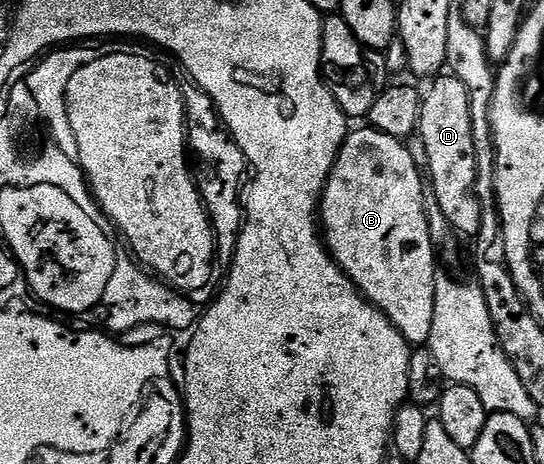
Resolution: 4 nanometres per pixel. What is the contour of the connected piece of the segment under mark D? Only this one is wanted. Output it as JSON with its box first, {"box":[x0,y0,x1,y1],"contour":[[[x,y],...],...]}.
{"box":[417,77,481,236],"contour":[[[436,77],[430,83],[431,91],[422,95],[417,133],[425,140],[429,162],[427,174],[445,220],[456,235],[475,236],[481,228],[481,204],[475,191],[477,156],[473,152],[473,120],[469,92],[465,92],[465,84],[461,84],[459,78],[443,77]]]}

